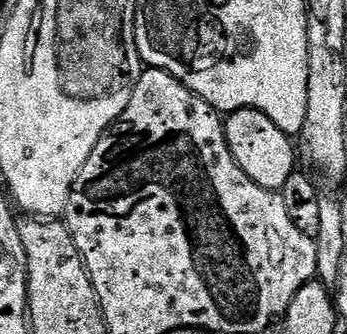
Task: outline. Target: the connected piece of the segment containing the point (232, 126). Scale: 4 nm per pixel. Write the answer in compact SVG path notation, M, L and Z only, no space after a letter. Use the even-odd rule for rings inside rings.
M234 110L226 115L223 123L225 140L233 160L253 180L253 184L261 184L261 188L266 190L282 191L285 180L289 180L291 174L296 173L295 166L295 146L292 135L281 132L265 112L256 110Z

